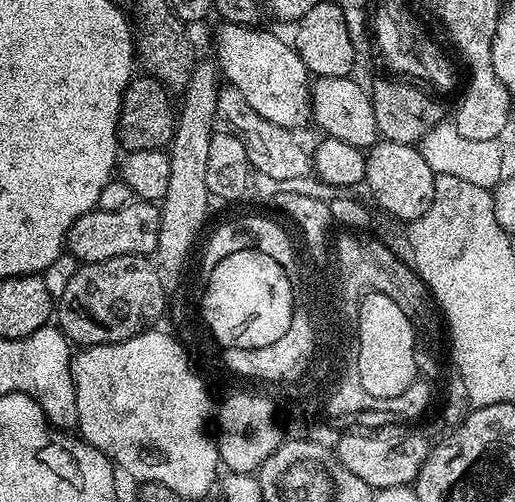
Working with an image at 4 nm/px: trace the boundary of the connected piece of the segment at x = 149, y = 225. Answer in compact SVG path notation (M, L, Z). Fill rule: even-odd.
M134 200L128 206L119 208L119 212L92 209L75 220L69 229L67 239L68 253L73 253L78 263L102 262L115 256L140 254L149 256L156 251L159 244L159 226L161 224L161 207L152 202Z

